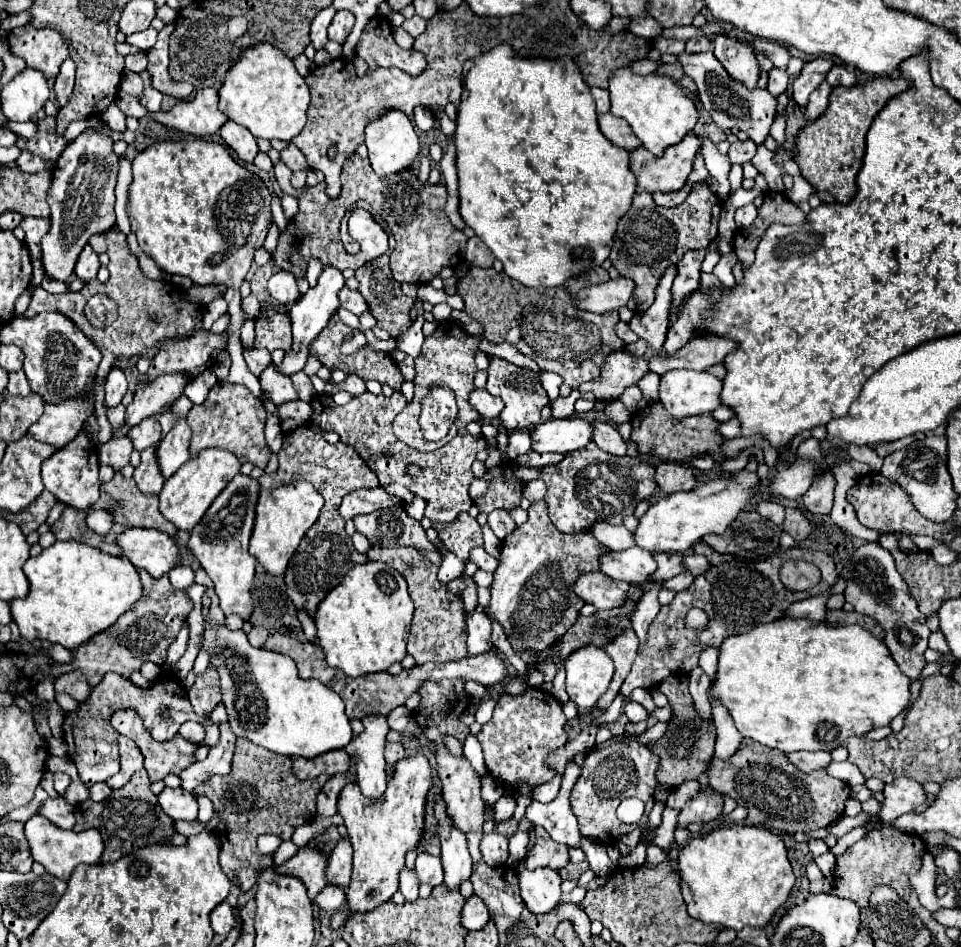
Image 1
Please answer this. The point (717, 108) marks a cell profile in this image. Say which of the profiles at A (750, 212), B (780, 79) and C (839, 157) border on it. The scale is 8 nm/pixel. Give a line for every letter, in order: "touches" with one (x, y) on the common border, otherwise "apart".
A: apart
B: touches (770, 92)
C: apart

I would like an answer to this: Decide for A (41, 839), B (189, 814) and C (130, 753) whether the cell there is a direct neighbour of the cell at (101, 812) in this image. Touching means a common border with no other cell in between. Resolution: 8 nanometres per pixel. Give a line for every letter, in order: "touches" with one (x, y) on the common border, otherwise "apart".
A: touches (100, 835)
B: touches (162, 809)
C: touches (129, 779)

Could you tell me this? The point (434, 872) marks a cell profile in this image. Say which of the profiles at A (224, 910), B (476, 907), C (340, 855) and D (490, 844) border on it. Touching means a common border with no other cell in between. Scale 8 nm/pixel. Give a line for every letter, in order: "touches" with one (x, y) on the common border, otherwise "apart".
A: apart
B: apart
C: apart
D: apart

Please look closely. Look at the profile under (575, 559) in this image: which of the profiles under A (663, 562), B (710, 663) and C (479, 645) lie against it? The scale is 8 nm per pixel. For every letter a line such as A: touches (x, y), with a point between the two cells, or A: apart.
A: apart
B: apart
C: touches (485, 615)

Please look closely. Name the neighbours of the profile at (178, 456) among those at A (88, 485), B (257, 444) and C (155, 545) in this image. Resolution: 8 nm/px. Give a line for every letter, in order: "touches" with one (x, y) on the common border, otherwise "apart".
A: apart
B: touches (190, 437)
C: apart

